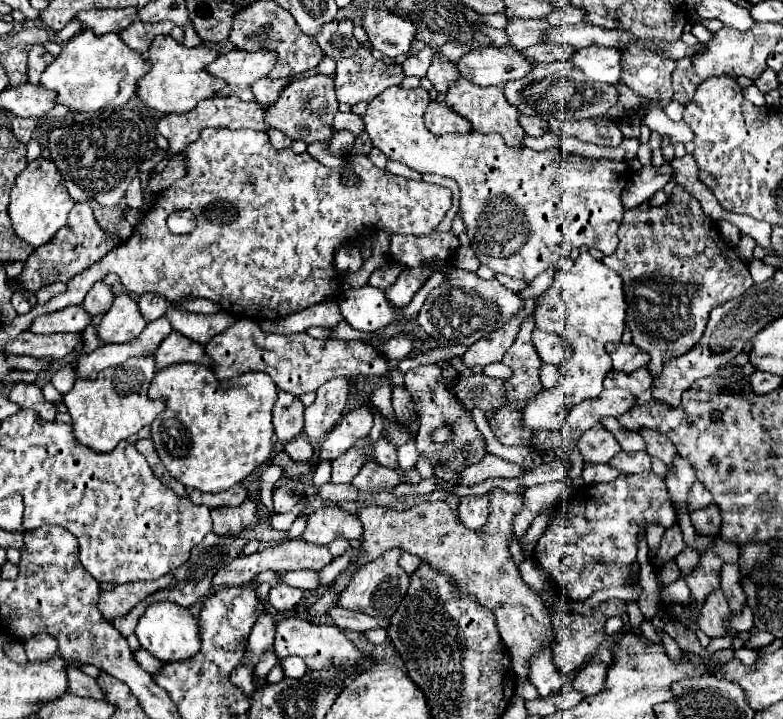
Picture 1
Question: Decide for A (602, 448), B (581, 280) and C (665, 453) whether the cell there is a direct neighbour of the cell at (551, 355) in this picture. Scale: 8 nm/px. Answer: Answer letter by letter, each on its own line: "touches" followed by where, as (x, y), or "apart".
A: apart
B: touches (558, 337)
C: apart

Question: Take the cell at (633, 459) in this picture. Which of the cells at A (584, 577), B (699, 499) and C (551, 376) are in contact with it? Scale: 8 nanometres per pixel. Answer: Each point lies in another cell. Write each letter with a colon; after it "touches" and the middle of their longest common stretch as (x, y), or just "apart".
A: touches (636, 473)
B: apart
C: apart

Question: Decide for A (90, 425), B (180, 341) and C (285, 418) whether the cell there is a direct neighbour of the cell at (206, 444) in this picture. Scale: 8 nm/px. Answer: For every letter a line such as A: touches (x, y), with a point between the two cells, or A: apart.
A: touches (156, 398)
B: touches (185, 362)
C: touches (272, 415)

